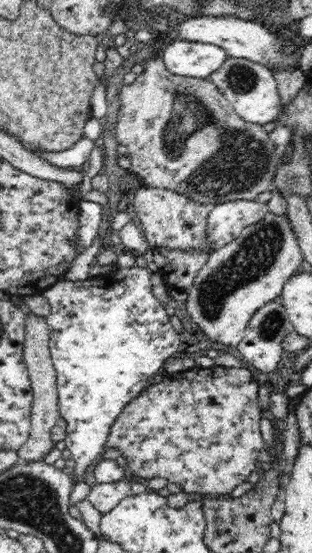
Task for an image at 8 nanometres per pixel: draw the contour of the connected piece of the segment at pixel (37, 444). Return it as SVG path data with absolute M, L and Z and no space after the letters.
M34 313L27 314L25 320L25 344L23 357L33 392L33 405L31 410L31 431L28 440L17 451L20 461L43 461L44 456L55 448L52 442L52 430L61 417L59 413L59 396L57 393L57 376L49 351L51 331L44 317Z

